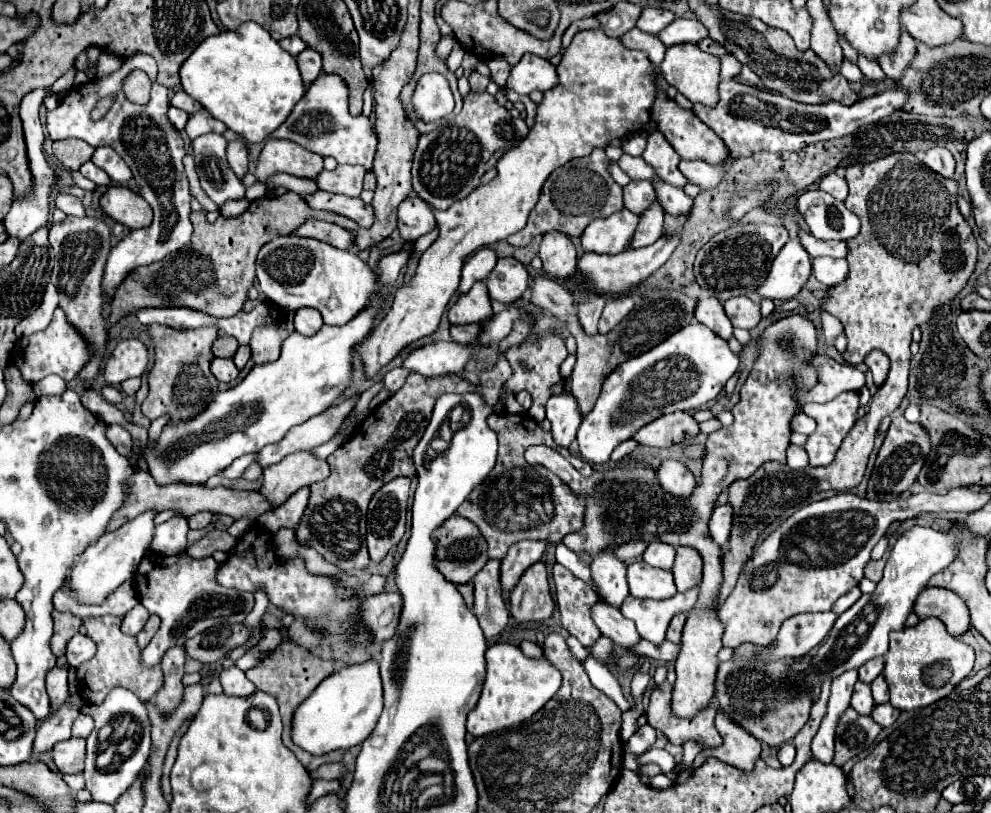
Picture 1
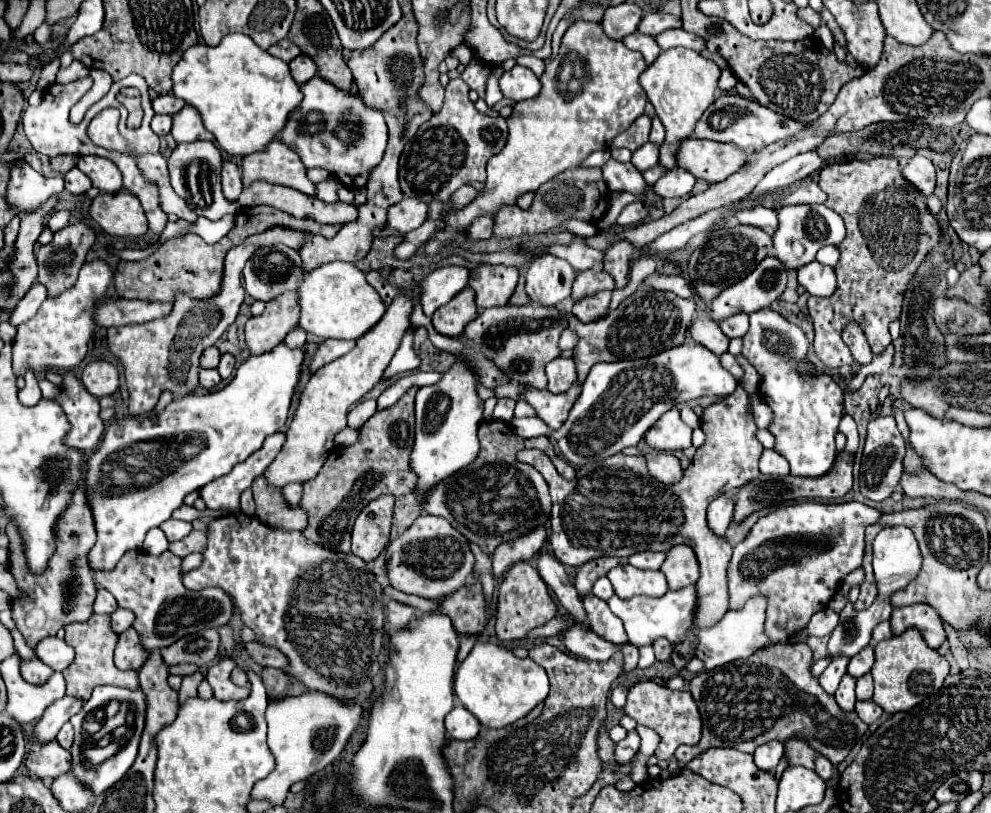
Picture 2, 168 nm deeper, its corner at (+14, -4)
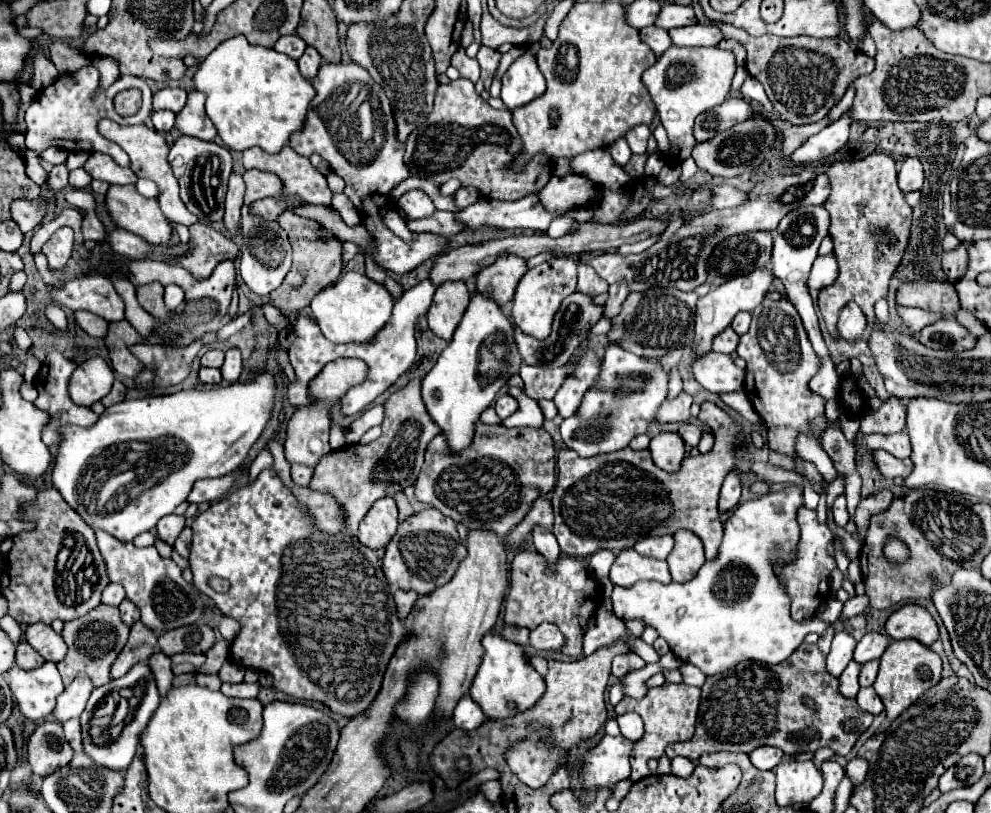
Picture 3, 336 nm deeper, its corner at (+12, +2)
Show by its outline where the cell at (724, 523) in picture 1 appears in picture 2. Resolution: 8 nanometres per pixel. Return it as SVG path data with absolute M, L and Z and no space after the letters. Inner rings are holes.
M720 495L708 505L708 527L712 529L714 535L724 537L730 521L732 521L732 511L734 511L734 501L732 497Z

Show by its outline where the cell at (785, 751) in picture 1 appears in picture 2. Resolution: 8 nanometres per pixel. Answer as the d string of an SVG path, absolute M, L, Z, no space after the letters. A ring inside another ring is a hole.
M774 739L774 741L768 741L766 745L760 745L754 751L754 763L762 771L774 771L776 765L780 763L782 755L784 755L784 745Z

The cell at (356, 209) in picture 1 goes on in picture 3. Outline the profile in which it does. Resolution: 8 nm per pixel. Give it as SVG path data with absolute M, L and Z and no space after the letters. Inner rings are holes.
M258 169L246 171L244 173L244 183L246 183L246 195L244 195L246 205L250 205L258 199L282 193L280 179L274 173L264 173L264 171L258 171Z

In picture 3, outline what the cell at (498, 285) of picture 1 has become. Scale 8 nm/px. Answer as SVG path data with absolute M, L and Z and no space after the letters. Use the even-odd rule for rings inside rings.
M500 255L496 263L476 275L476 291L494 297L500 305L512 301L522 275L528 271L526 261L516 255Z

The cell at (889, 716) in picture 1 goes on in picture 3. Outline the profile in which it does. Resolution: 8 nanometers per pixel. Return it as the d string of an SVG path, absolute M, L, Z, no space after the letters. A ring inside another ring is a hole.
M864 687L864 689L860 689L858 695L856 695L856 701L858 701L858 705L860 705L862 711L868 711L868 713L872 713L872 715L882 713L882 709L884 709L880 697L874 693L874 687Z

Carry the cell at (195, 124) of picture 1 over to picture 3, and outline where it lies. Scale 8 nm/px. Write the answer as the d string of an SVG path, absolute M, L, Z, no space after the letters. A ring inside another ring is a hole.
M192 91L188 95L186 107L182 109L180 115L176 115L176 127L182 131L182 135L214 141L218 131L204 111L204 101L206 101L206 95L202 91Z

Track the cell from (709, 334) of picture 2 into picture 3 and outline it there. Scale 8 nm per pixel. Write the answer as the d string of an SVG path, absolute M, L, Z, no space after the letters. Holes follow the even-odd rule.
M726 329L726 331L722 331L716 339L714 339L714 343L712 343L712 349L714 351L718 351L718 353L726 353L726 355L732 355L734 351L736 351L736 347L738 347L738 341L740 341L740 337L734 333L734 329Z

